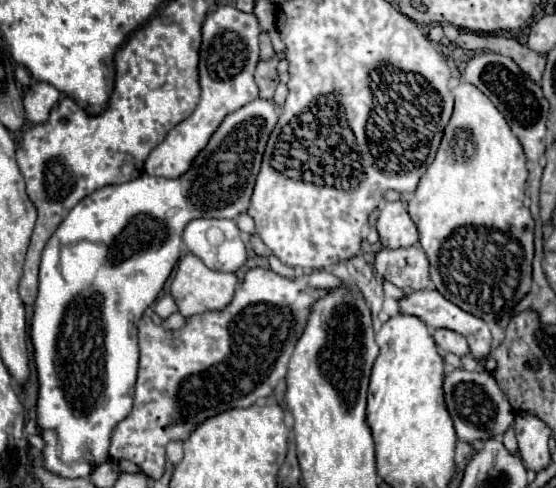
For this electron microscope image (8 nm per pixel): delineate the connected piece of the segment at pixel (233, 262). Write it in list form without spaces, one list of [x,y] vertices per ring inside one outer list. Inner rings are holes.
[[[197,218],[191,220],[183,232],[183,242],[189,248],[191,254],[201,258],[201,262],[207,268],[213,268],[217,272],[237,272],[245,260],[247,260],[247,246],[241,238],[241,232],[233,220],[217,220],[217,218]],[[211,230],[217,230],[221,236],[211,236]]]

